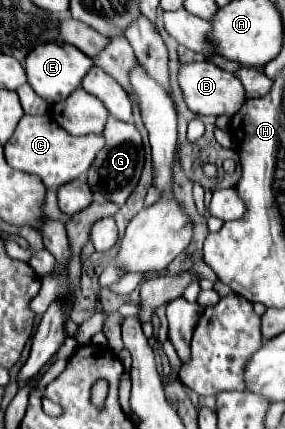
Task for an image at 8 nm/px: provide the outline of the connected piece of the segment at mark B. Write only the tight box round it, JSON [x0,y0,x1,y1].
[178,62,246,116]

